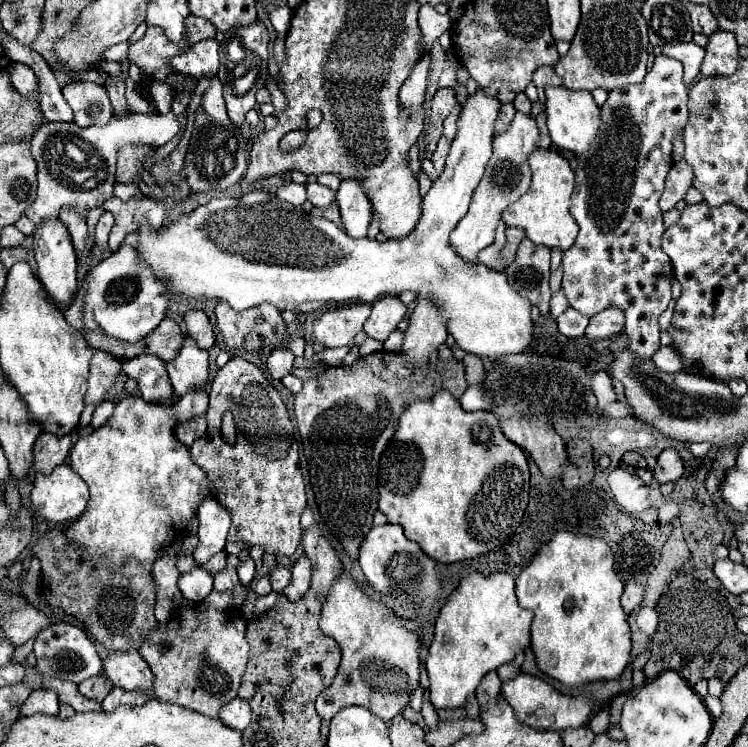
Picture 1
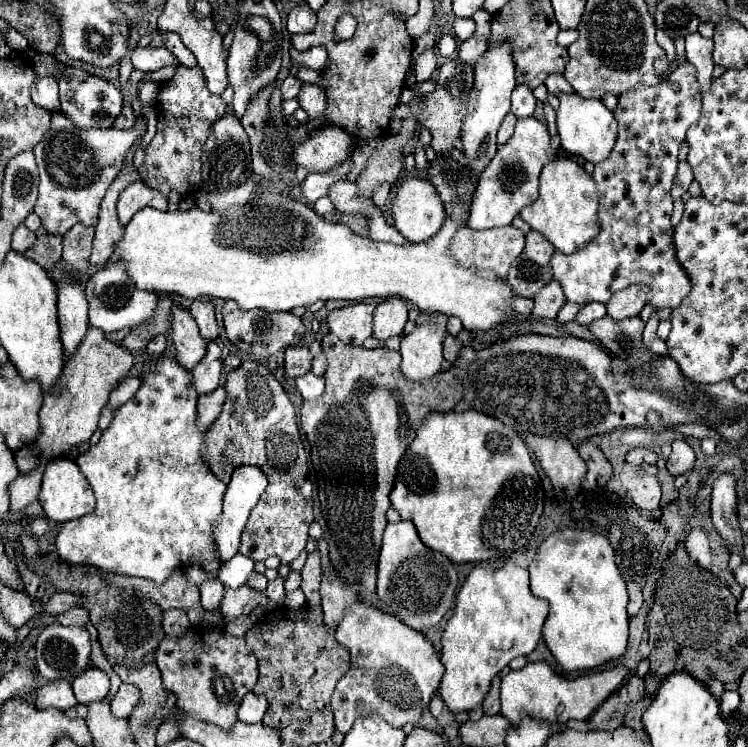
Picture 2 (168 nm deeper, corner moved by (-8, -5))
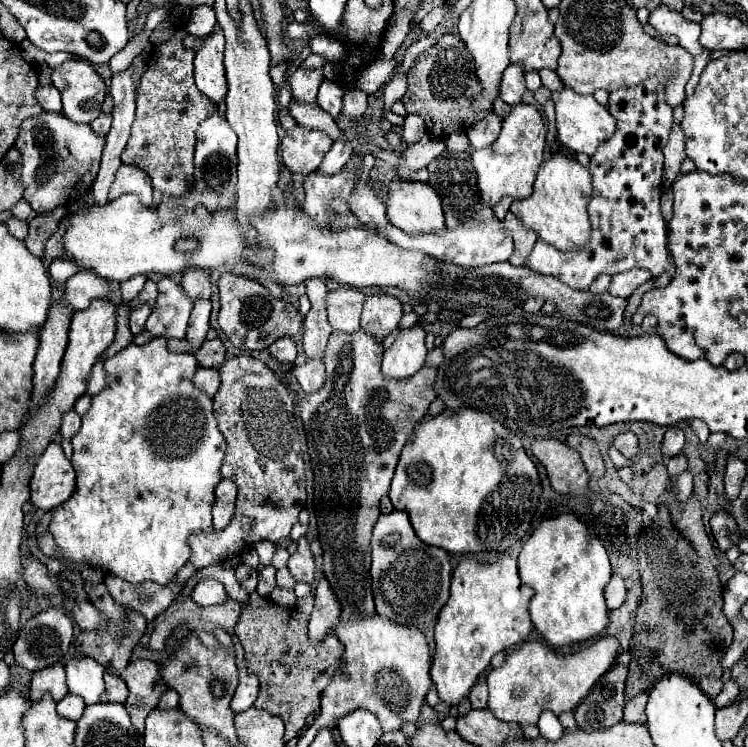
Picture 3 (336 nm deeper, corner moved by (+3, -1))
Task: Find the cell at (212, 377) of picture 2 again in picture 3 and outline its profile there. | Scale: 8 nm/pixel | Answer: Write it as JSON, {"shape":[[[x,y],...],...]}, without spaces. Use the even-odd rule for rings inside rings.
{"shape":[[[199,300],[199,304],[193,306],[193,312],[189,318],[189,328],[187,328],[187,340],[191,342],[189,354],[193,354],[193,356],[199,354],[199,348],[205,342],[205,334],[209,330],[209,312],[211,312],[209,300]]]}

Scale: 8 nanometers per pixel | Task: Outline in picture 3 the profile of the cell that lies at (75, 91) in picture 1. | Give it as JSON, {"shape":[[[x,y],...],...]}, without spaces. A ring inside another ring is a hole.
{"shape":[[[71,58],[53,68],[51,84],[61,92],[63,114],[71,122],[91,124],[101,114],[107,86],[87,60]]]}

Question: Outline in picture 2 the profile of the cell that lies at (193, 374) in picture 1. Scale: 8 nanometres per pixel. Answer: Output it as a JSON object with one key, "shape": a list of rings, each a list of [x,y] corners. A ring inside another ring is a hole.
{"shape":[[[180,304],[172,310],[172,322],[170,322],[170,334],[168,334],[176,346],[176,358],[184,368],[194,368],[202,356],[206,354],[206,340],[198,332],[198,324],[192,320],[190,312],[182,308]]]}

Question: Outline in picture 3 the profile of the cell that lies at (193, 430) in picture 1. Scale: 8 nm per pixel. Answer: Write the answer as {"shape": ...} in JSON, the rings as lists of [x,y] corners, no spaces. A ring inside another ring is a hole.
{"shape":[[[199,368],[193,376],[193,384],[207,396],[215,396],[219,390],[219,372],[215,368]]]}

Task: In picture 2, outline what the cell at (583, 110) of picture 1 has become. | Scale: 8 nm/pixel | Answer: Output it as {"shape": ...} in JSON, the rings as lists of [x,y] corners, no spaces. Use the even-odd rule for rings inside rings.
{"shape":[[[560,94],[560,108],[556,110],[558,116],[558,134],[562,140],[562,148],[570,154],[582,156],[590,162],[602,162],[614,148],[616,142],[616,118],[614,114],[602,104],[602,100],[586,100],[578,94]]]}

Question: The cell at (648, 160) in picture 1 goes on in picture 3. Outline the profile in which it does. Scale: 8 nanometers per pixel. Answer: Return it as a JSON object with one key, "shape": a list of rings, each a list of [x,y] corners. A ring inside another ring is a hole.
{"shape":[[[649,76],[637,86],[621,88],[617,92],[609,94],[609,114],[617,120],[615,134],[605,140],[597,152],[591,156],[589,172],[593,176],[593,198],[589,200],[589,212],[591,212],[591,236],[589,244],[579,252],[559,252],[553,250],[549,244],[539,240],[527,260],[527,266],[535,272],[541,272],[545,276],[555,276],[563,284],[575,288],[575,290],[587,290],[601,274],[619,274],[633,268],[643,268],[653,274],[653,278],[659,278],[663,272],[669,274],[669,278],[675,276],[675,264],[669,258],[667,252],[667,224],[661,216],[660,199],[661,184],[664,171],[663,148],[669,142],[671,126],[673,126],[673,106],[665,102],[665,76]]]}

